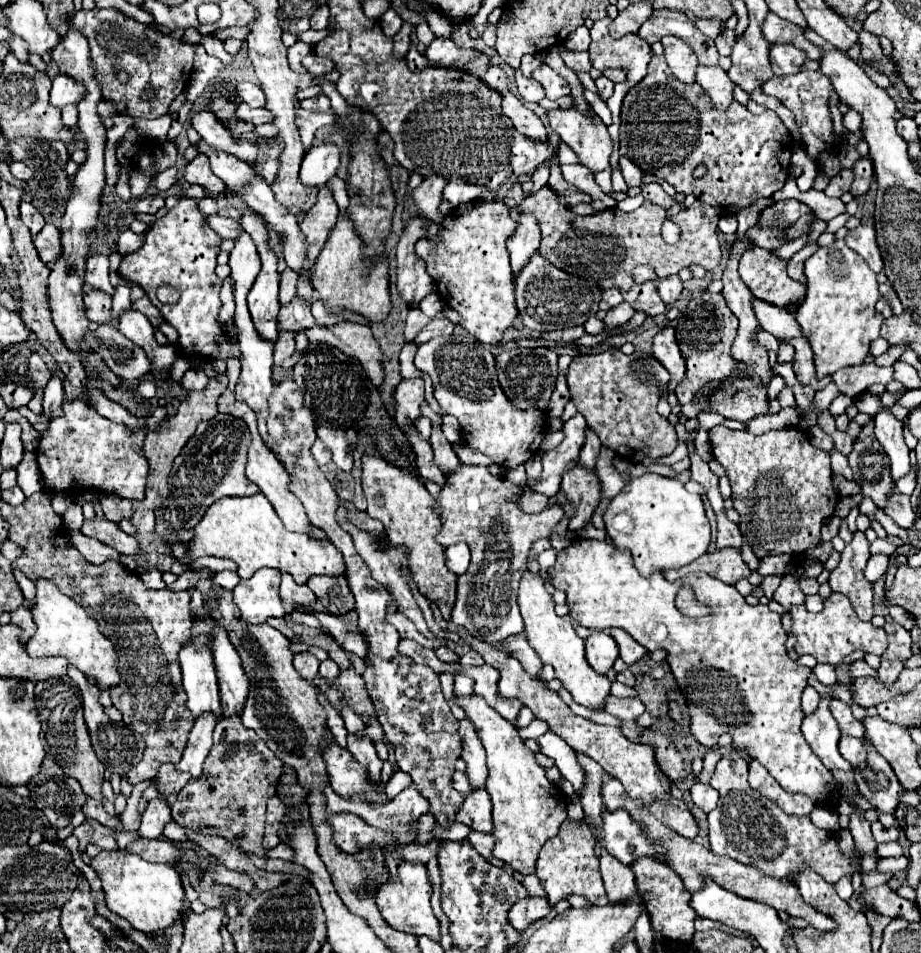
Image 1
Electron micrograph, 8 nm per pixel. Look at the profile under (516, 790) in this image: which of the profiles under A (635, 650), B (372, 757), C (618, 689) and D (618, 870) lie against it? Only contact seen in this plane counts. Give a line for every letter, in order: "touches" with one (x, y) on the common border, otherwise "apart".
A: apart
B: apart
C: apart
D: apart

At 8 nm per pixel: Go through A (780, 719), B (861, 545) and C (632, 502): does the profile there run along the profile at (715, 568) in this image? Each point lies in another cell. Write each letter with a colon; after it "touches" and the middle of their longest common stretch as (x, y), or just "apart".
A: touches (708, 574)
B: apart
C: touches (690, 562)

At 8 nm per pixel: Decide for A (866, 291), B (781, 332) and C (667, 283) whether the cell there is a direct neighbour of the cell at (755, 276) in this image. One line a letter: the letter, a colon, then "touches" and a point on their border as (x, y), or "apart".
A: touches (805, 296)
B: touches (771, 303)
C: apart

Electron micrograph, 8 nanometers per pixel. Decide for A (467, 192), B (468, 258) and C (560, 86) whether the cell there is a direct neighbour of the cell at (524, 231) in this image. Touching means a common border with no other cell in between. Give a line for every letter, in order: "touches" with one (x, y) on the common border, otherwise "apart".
A: apart
B: touches (508, 251)
C: apart

